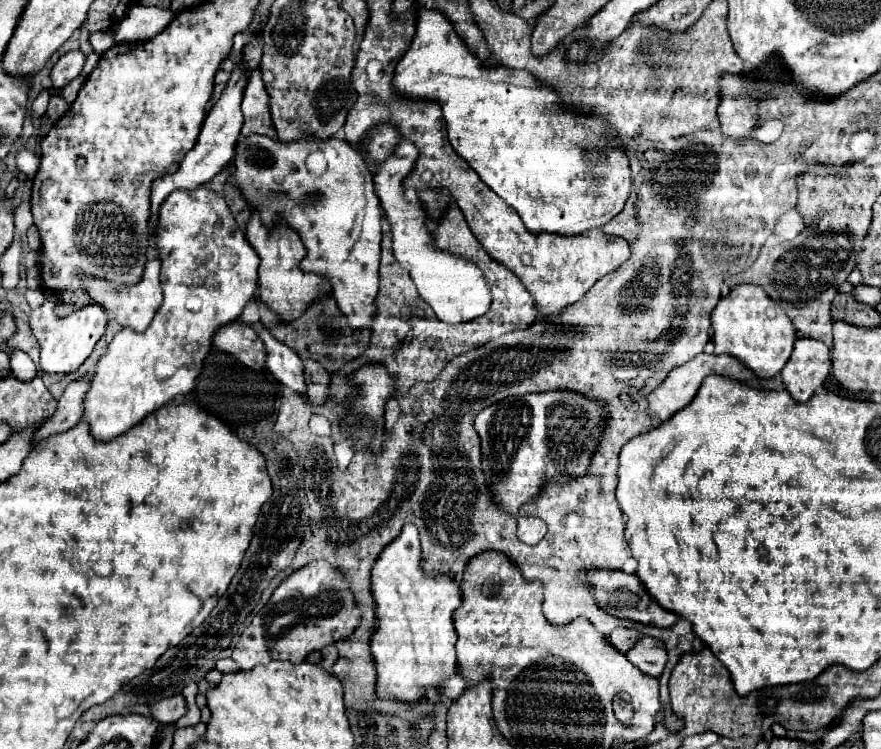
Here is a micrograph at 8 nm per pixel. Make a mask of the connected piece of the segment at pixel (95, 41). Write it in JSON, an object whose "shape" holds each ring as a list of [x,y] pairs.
{"shape":[[[97,32],[89,36],[89,44],[93,46],[93,50],[101,56],[103,52],[107,52],[115,42],[113,42],[113,34],[111,32]]]}

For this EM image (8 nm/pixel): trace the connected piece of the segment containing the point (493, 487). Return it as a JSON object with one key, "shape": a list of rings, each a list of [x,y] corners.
{"shape":[[[553,390],[505,398],[475,418],[481,438],[483,476],[499,512],[517,516],[525,502],[541,496],[549,482],[571,482],[587,474],[607,426],[607,404],[575,390]]]}

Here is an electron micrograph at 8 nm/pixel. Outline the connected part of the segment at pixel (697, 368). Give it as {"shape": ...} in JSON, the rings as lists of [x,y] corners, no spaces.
{"shape":[[[697,354],[693,360],[689,360],[687,364],[683,364],[683,366],[679,366],[679,368],[675,368],[667,378],[665,378],[665,382],[655,390],[655,392],[651,392],[651,396],[649,396],[649,412],[651,412],[651,416],[655,416],[655,418],[659,418],[659,420],[667,420],[667,418],[671,418],[677,410],[681,410],[683,406],[687,406],[691,400],[693,400],[693,396],[697,394],[697,390],[699,390],[699,386],[701,386],[701,382],[703,382],[703,378],[707,378],[709,374],[723,374],[723,376],[729,376],[729,378],[735,378],[735,380],[741,380],[741,382],[747,382],[747,380],[751,380],[751,376],[753,376],[753,372],[751,370],[747,370],[747,366],[745,364],[741,364],[737,358],[733,358],[733,356],[725,356],[725,354]]]}

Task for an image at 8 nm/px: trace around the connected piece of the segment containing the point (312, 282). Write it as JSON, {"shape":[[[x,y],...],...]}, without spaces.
{"shape":[[[259,216],[249,218],[247,226],[247,242],[255,248],[255,252],[261,258],[259,264],[259,298],[281,316],[281,320],[297,320],[299,312],[307,308],[305,304],[311,304],[315,296],[323,296],[323,292],[331,292],[331,286],[325,280],[319,280],[319,276],[303,272],[299,268],[299,260],[305,256],[303,242],[299,240],[297,232],[291,232],[285,224],[279,224],[275,232],[267,232],[261,228]]]}

